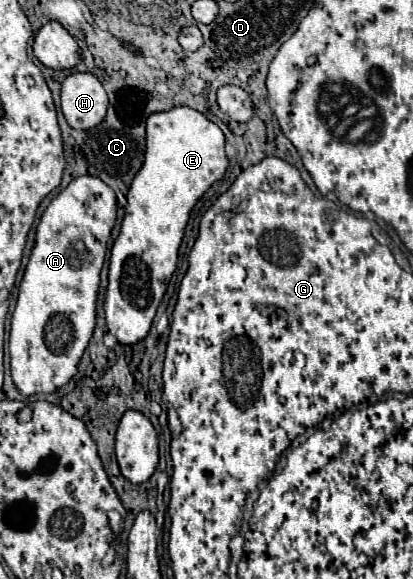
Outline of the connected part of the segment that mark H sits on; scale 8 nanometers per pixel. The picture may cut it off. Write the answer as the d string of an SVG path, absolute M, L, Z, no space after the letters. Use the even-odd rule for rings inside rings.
M77 72L65 78L61 86L61 110L71 128L95 128L105 118L107 106L107 92L93 74Z

